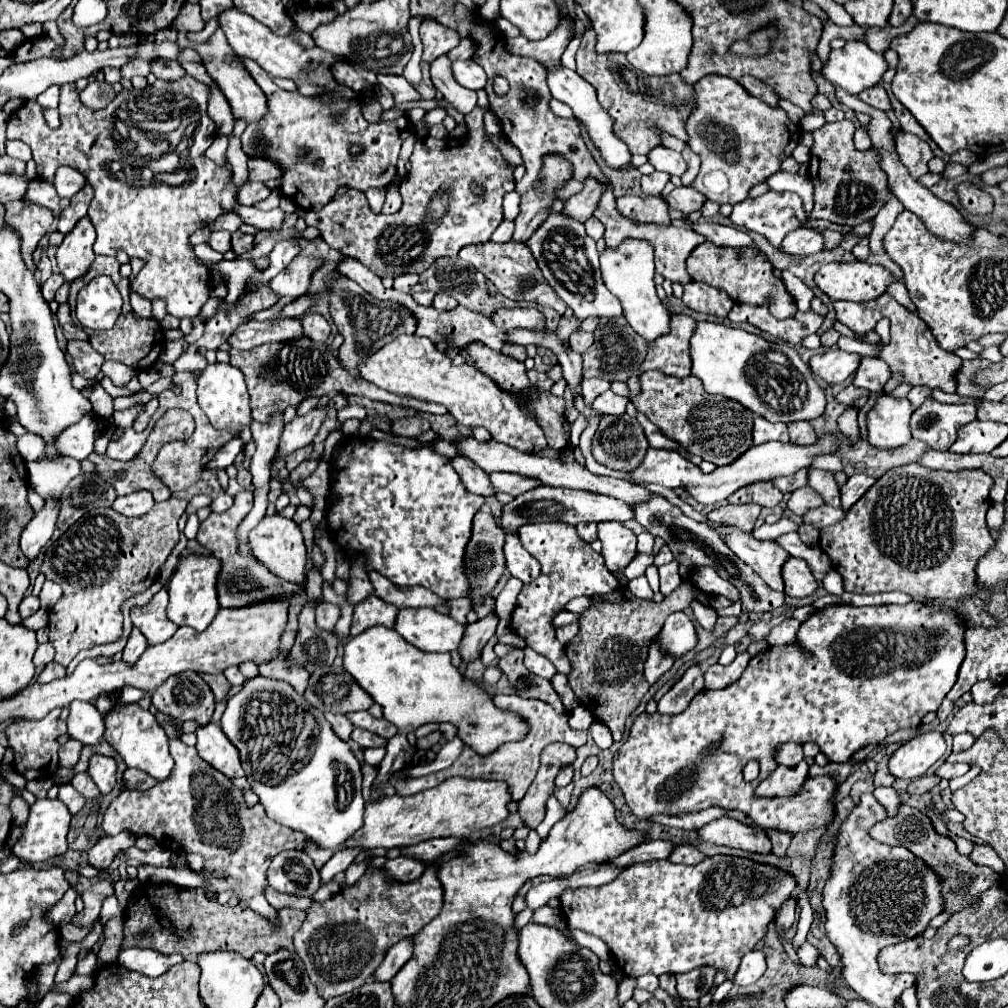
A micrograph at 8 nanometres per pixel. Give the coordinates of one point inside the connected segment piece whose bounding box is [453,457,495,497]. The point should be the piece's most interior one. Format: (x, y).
(477, 481)

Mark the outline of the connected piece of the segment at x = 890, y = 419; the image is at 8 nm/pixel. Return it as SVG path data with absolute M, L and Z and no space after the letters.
M887 393L877 399L875 409L869 413L869 443L877 449L897 449L911 441L909 433L909 419L911 419L911 405L907 399L893 399Z

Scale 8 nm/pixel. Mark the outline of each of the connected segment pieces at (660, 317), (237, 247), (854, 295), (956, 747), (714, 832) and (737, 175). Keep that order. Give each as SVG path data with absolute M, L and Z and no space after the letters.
M629 239L623 241L619 249L605 249L601 253L601 271L603 281L611 289L611 293L621 301L625 309L627 323L645 339L655 341L657 337L663 337L669 333L669 309L659 301L655 291L655 267L653 267L653 249L647 245L647 241Z
M241 231L231 233L231 251L241 255L245 251L251 251L255 247L255 237L253 235L245 235Z
M863 261L853 263L827 263L817 275L817 287L831 297L831 301L873 301L887 291L897 279L881 265L869 265Z
M969 733L955 735L955 737L953 737L953 751L955 751L955 753L959 753L959 751L963 751L963 749L971 747L971 743L973 743L973 741L975 741L975 739L973 739L973 735L969 735Z
M721 817L699 829L701 841L735 847L749 853L771 853L771 841L761 827L751 827L731 817Z
M709 75L695 83L695 111L687 121L689 147L701 157L701 171L693 183L709 201L701 209L703 217L719 213L717 203L737 205L749 197L751 187L763 183L781 169L781 161L791 157L799 143L801 127L793 123L781 107L769 107L751 97L735 79Z

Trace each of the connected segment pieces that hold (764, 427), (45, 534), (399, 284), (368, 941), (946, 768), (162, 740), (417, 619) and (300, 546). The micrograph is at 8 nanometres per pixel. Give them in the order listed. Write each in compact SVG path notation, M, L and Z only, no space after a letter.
M755 417L755 427L753 427L753 445L761 445L767 441L789 441L787 425L785 423L769 423L763 417Z
M49 497L45 499L43 509L33 513L33 519L29 525L25 525L21 535L21 551L33 561L39 553L39 549L51 539L57 517L61 509L61 497Z
M407 273L407 275L401 275L401 277L397 277L393 287L395 287L397 291L411 293L411 289L417 285L417 281L419 281L419 275L415 275L415 273Z
M431 863L417 881L405 885L387 883L383 869L369 869L353 887L339 891L325 903L311 905L303 927L293 937L293 945L325 1001L361 987L383 961L389 947L415 935L439 915L443 889L437 881L437 867L437 863Z
M943 763L939 769L937 769L937 775L943 777L943 779L953 779L953 777L961 777L969 771L969 765L967 763Z
M127 705L119 711L111 711L105 715L105 739L111 747L117 749L117 753L127 761L127 767L135 767L145 771L157 781L165 781L169 773L173 771L173 757L167 749L167 735L157 723L155 715L141 709L139 705Z
M399 609L395 631L425 653L451 653L461 647L465 625L435 609Z
M273 515L273 517L263 517L259 525L249 533L249 547L253 555L267 565L275 575L279 575L285 581L291 583L305 583L305 567L307 567L307 549L303 543L301 529L295 521Z

